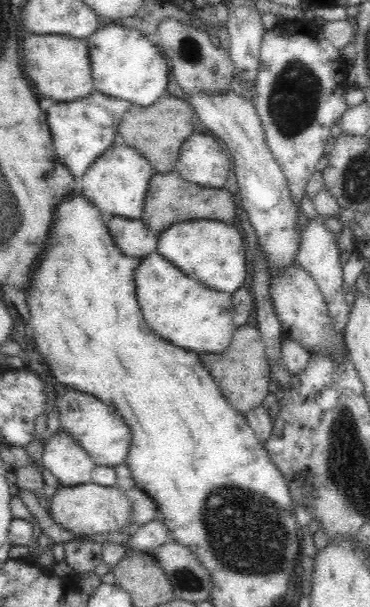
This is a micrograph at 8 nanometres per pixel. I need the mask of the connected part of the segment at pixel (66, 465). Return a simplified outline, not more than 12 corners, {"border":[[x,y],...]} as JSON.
{"border":[[59,427],[42,465],[62,486],[92,482],[95,460]]}

